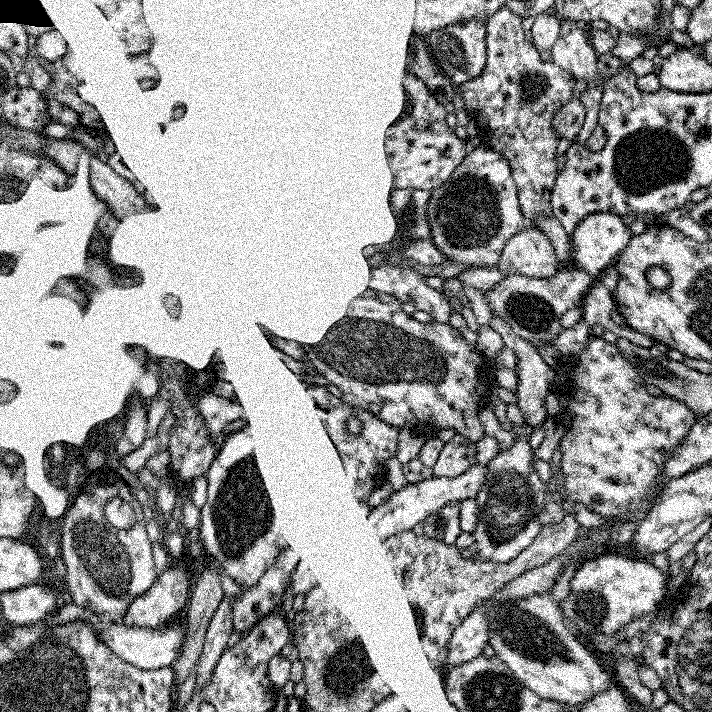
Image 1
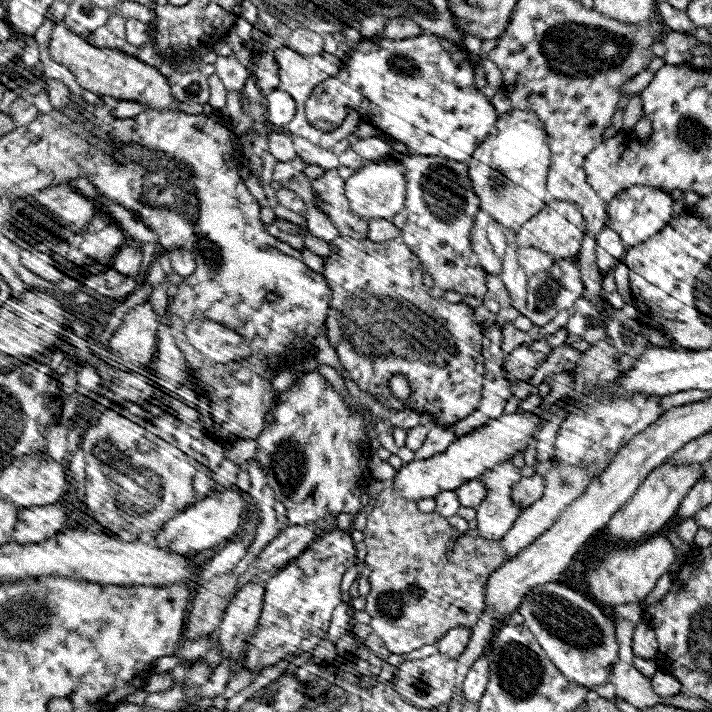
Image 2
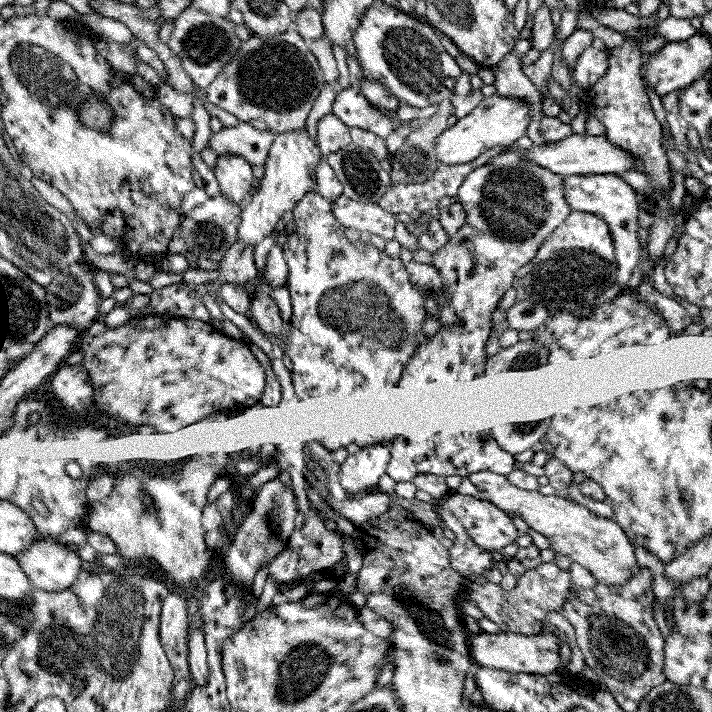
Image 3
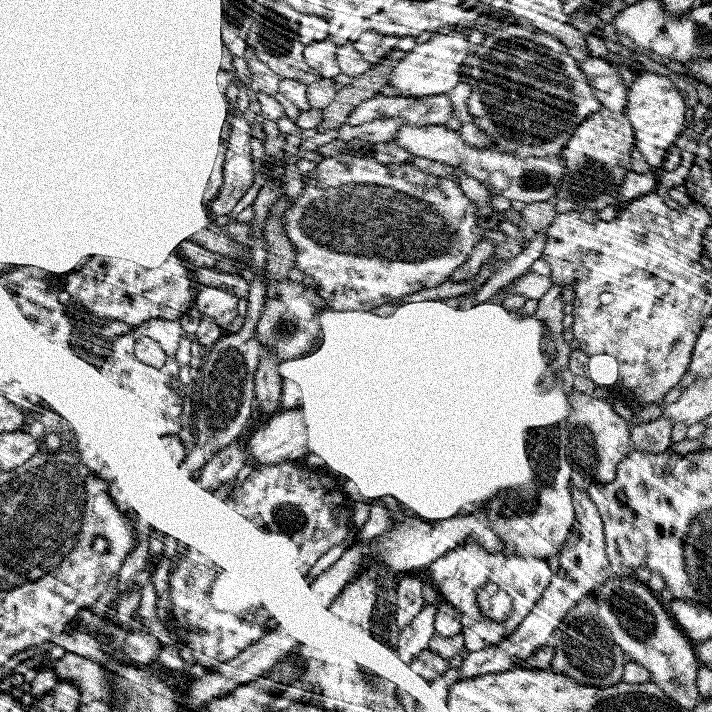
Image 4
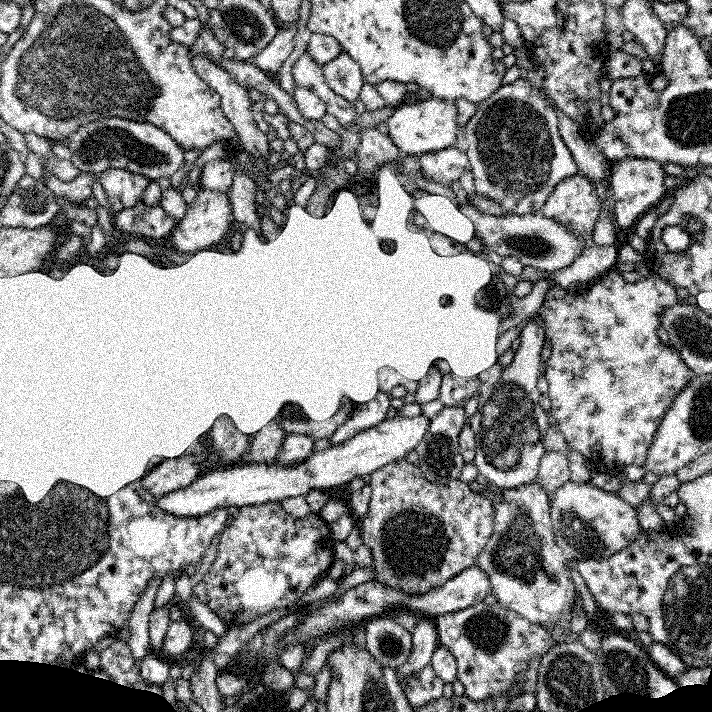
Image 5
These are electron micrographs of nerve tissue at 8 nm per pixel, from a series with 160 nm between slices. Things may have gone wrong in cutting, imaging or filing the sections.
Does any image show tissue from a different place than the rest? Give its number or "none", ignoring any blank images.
none

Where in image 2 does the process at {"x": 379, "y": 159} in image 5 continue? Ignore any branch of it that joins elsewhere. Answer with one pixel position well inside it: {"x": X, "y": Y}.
{"x": 329, "y": 190}

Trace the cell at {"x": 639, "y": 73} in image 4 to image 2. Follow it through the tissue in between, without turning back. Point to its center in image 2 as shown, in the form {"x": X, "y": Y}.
{"x": 635, "y": 215}

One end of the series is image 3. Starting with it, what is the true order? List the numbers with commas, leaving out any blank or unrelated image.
3, 4, 5, 1, 2

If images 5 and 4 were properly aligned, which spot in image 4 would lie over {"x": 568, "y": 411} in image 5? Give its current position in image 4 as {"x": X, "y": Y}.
{"x": 597, "y": 338}

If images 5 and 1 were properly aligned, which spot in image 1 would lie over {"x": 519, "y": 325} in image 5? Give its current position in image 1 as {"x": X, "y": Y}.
{"x": 511, "y": 393}

